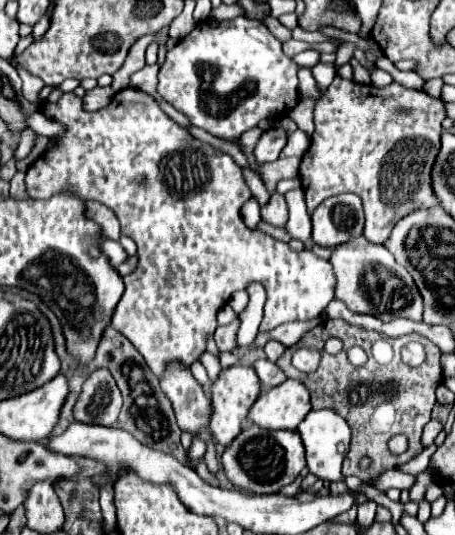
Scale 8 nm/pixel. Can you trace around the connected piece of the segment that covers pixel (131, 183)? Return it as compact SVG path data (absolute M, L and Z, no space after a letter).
M123 89L119 93L113 95L111 103L105 107L105 109L99 109L95 113L85 113L83 111L83 101L75 95L75 93L63 93L63 97L57 101L57 103L43 103L41 107L41 113L47 117L47 119L55 119L59 123L63 123L67 127L65 135L57 139L57 147L45 151L29 169L27 169L27 177L25 177L25 183L27 183L27 193L33 197L33 199L49 199L61 191L69 191L73 193L75 197L79 199L85 199L85 201L99 201L107 207L111 207L111 211L115 215L119 215L119 223L121 223L121 235L125 237L131 237L137 245L137 267L133 273L129 273L127 277L123 277L123 283L125 283L125 293L121 297L121 301L117 303L115 311L113 311L113 319L111 319L111 325L121 331L133 345L135 349L145 357L149 369L157 375L157 379L163 377L165 369L167 369L167 363L171 361L179 361L183 365L191 365L195 363L207 349L207 337L211 337L217 329L217 311L229 301L229 297L239 291L239 289L245 289L251 281L259 281L265 291L267 291L267 303L265 303L265 315L263 315L263 321L261 321L261 327L259 331L265 333L265 331L271 331L275 329L277 325L281 323L287 323L287 321L307 321L307 319L315 319L319 317L325 307L329 305L329 301L335 297L335 273L333 273L333 265L325 259L319 259L311 249L303 249L303 251L293 251L290 249L287 243L279 241L262 233L261 231L247 231L245 223L243 223L243 217L241 217L241 207L251 199L251 191L245 183L245 177L243 177L243 171L241 167L233 161L231 155L211 147L209 143L203 143L199 139L195 139L193 135L189 135L187 129L183 129L181 125L177 125L175 121L171 121L161 109L159 105L155 103L153 97L149 97L147 93L139 91L139 89Z

